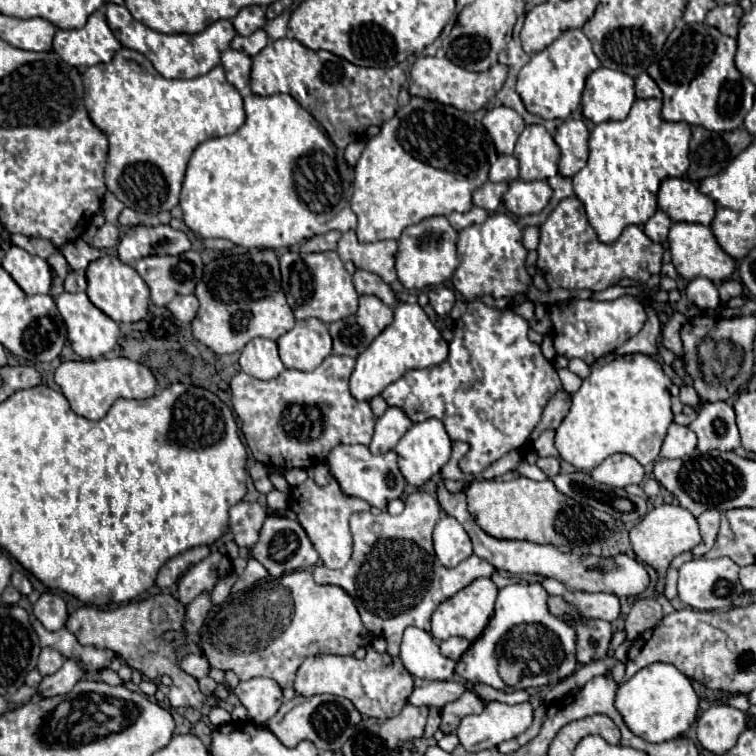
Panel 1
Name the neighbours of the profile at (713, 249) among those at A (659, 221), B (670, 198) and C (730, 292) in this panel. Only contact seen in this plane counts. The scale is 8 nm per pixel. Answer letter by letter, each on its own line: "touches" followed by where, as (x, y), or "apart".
A: touches (668, 233)
B: touches (691, 222)
C: touches (724, 280)

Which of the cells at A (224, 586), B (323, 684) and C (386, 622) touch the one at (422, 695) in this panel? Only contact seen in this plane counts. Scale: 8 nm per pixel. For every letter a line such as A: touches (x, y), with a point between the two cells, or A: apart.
A: apart
B: touches (408, 695)
C: apart

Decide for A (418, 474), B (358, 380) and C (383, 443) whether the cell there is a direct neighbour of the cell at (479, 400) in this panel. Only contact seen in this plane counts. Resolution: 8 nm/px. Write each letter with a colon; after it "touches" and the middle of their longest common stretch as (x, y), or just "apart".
A: touches (440, 421)
B: touches (417, 368)
C: touches (402, 411)

